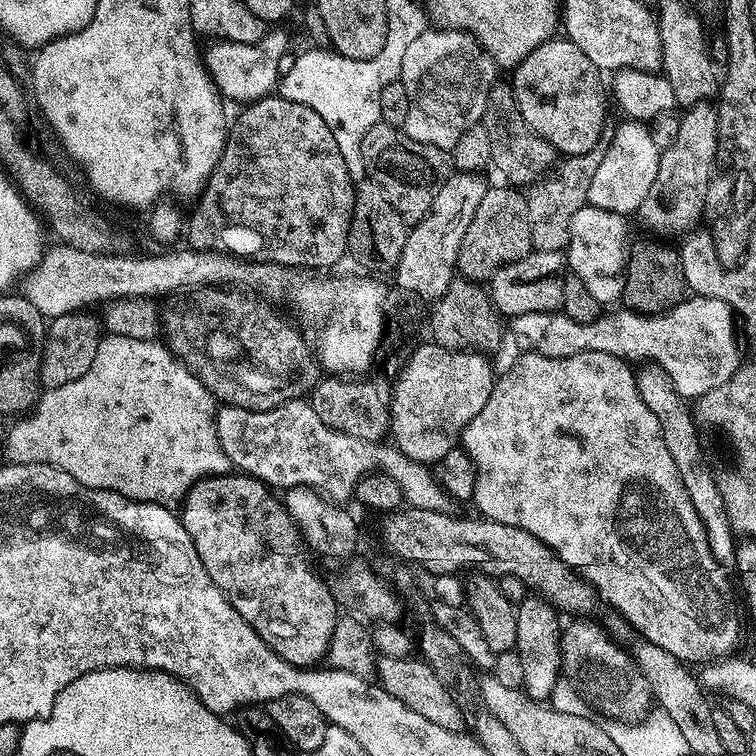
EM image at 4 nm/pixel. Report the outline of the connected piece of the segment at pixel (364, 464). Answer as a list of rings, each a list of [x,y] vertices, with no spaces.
[[[285,399],[265,412],[221,407],[216,413],[216,433],[233,469],[255,476],[276,490],[301,484],[315,488],[329,501],[342,504],[355,495],[357,483],[364,476],[384,470],[392,481],[397,479],[397,457],[401,454],[398,448],[334,431],[318,418],[307,399]]]

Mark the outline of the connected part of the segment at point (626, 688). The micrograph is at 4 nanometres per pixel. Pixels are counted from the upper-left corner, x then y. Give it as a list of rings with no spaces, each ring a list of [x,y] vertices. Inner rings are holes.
[[[572,618],[568,620],[568,625],[563,625],[560,633],[560,666],[563,675],[573,680],[580,694],[596,712],[602,712],[603,717],[626,721],[640,720],[650,711],[650,705],[654,700],[648,686],[648,677],[632,654],[629,655],[624,649],[619,648],[598,625],[588,619],[590,618]]]

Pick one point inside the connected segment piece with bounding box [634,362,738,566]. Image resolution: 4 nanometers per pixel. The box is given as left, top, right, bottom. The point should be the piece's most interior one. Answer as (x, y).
(678, 427)

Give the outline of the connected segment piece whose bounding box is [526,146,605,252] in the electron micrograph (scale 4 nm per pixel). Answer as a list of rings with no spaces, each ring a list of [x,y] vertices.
[[[597,146],[586,154],[564,156],[527,189],[532,247],[537,252],[564,252],[570,242],[570,220],[578,210],[588,204],[587,190],[598,166],[602,163],[605,149]]]

